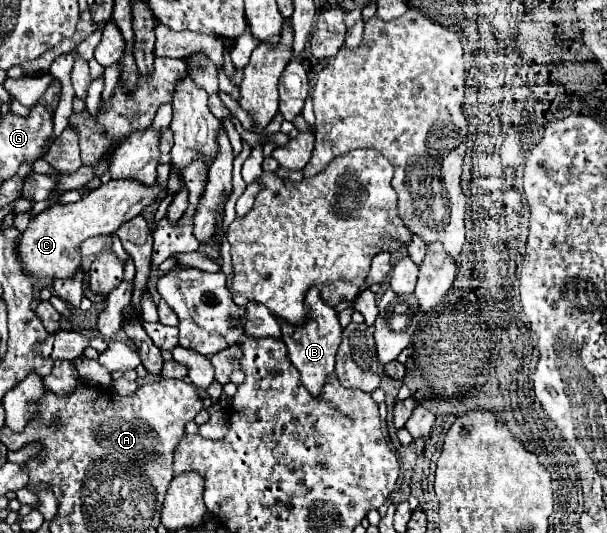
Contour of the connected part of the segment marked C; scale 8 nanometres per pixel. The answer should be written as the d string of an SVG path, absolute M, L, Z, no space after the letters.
M109 181L97 189L93 189L89 195L83 195L77 203L53 203L47 209L43 209L39 215L29 219L27 229L17 239L17 255L25 269L25 273L45 279L45 277L71 277L75 269L81 265L81 243L95 235L115 233L117 227L133 217L137 217L145 205L149 205L161 189L157 187L145 187L137 181Z

